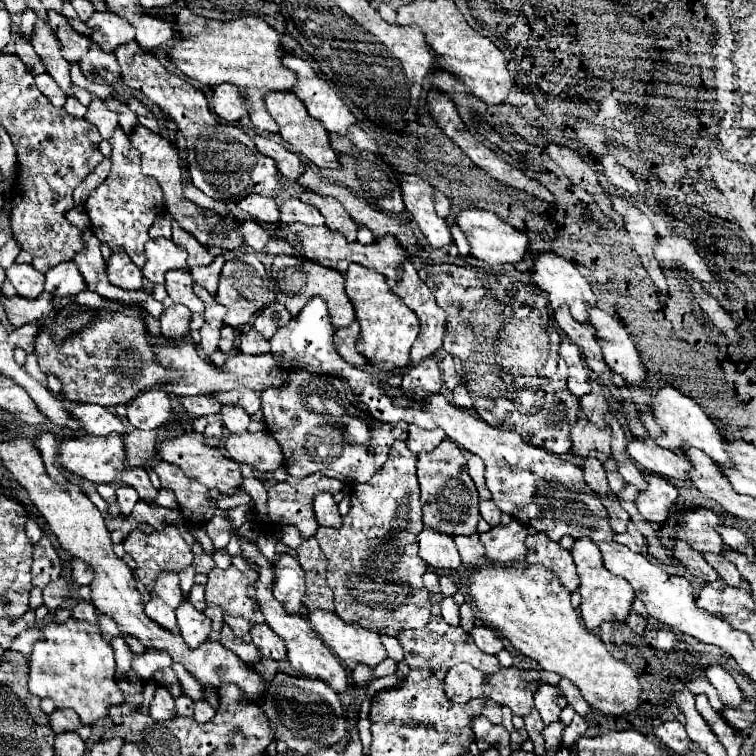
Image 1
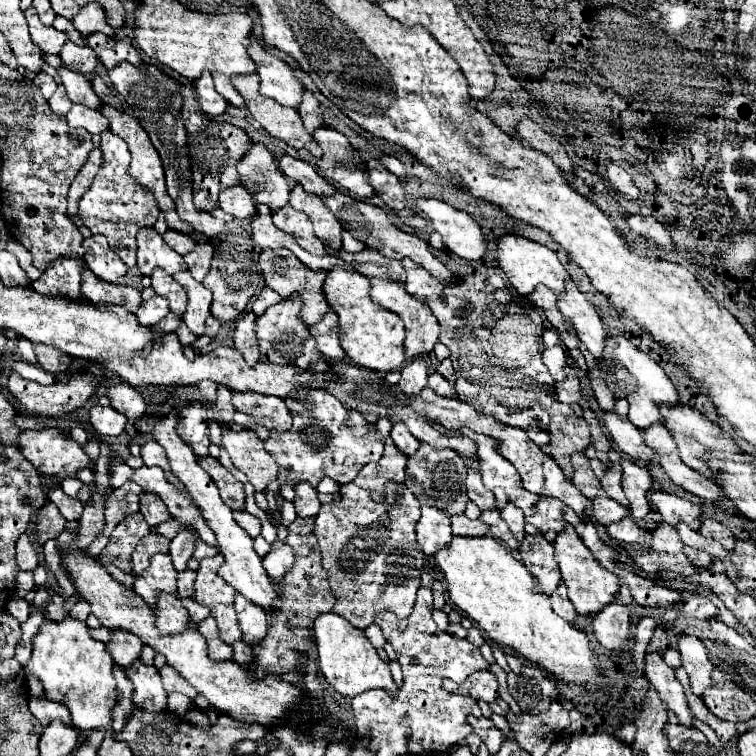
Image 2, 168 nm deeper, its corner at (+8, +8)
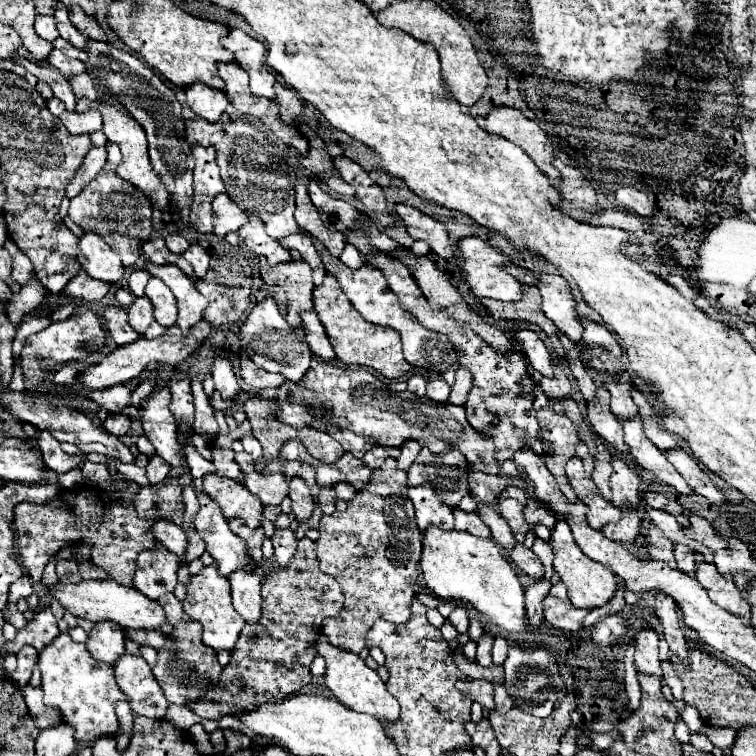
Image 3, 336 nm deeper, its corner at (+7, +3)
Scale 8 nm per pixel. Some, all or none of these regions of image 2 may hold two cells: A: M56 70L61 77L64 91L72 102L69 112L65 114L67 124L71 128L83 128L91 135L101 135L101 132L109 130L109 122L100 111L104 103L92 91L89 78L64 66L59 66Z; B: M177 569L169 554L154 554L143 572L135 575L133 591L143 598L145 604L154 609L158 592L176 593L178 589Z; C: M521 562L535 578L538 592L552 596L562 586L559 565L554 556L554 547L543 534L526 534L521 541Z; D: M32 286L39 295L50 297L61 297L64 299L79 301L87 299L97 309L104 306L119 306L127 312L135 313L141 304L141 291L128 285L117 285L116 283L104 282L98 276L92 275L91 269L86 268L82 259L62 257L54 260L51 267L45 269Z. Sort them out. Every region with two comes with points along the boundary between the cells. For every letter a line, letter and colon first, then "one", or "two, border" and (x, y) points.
A: two, border (72, 104), (79, 103), (99, 110)
B: one
C: one
D: two, border (85, 267), (81, 273), (81, 290), (84, 298)

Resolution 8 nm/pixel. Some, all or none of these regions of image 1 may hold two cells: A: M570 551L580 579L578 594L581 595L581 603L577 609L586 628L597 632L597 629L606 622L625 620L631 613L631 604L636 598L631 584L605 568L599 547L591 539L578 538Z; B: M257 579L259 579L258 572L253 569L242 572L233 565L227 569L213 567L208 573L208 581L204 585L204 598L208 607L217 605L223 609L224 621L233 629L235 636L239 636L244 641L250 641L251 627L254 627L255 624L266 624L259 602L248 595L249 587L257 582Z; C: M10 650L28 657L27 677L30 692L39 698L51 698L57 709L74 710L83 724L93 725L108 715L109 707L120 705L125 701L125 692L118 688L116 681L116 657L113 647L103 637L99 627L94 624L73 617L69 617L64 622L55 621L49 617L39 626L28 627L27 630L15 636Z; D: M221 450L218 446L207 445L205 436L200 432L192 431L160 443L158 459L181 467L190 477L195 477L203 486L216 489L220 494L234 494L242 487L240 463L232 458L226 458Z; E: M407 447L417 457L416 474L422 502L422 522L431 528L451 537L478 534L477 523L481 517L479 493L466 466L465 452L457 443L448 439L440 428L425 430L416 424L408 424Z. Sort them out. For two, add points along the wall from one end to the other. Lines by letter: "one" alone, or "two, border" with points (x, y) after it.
A: one
B: one
C: two, border (39, 626), (40, 638), (33, 645), (30, 654), (27, 656)
D: one
E: two, border (446, 439), (443, 439), (429, 451), (423, 451), (418, 455)

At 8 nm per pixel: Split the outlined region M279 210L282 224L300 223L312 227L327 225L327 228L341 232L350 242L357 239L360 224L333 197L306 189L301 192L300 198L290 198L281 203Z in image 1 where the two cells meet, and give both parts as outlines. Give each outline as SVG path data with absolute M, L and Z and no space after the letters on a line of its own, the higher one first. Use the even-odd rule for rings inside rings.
M307 189L301 192L300 199L303 203L311 204L319 209L319 212L323 214L326 220L327 228L341 232L350 242L356 241L360 224L357 224L349 216L348 212L337 199L323 196Z
M298 197L285 200L280 204L279 210L279 220L282 224L300 223L312 227L326 225L326 220L319 209L303 203Z

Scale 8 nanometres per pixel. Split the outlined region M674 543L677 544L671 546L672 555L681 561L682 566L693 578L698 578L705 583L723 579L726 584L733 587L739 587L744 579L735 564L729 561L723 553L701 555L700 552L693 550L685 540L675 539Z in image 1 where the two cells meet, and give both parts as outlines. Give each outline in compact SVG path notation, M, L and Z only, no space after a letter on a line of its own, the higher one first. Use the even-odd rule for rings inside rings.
M675 539L675 546L672 544L672 555L681 561L682 566L688 570L693 578L698 578L705 583L711 583L720 579L720 576L711 565L705 561L700 552L696 552L685 542Z
M702 554L703 558L705 558L705 561L709 565L712 566L712 568L715 569L715 571L718 572L720 579L723 579L723 581L726 584L729 584L729 586L733 587L739 587L741 584L743 578L743 575L739 573L739 570L737 570L737 567L735 567L735 564L733 562L729 561L728 558L725 557L725 555L722 554Z

